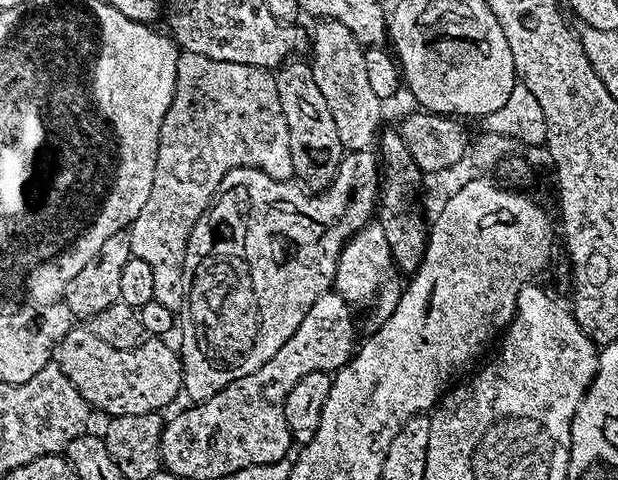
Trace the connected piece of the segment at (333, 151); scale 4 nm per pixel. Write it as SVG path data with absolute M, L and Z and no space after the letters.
M304 58L287 59L275 69L274 75L278 86L278 102L282 102L282 118L286 118L286 130L290 130L290 162L294 162L292 175L309 189L324 189L334 182L346 149L342 146L342 138L338 138L338 126L334 126L334 117L326 107L326 97L322 95L322 90L318 90L318 82L314 82L312 65Z

